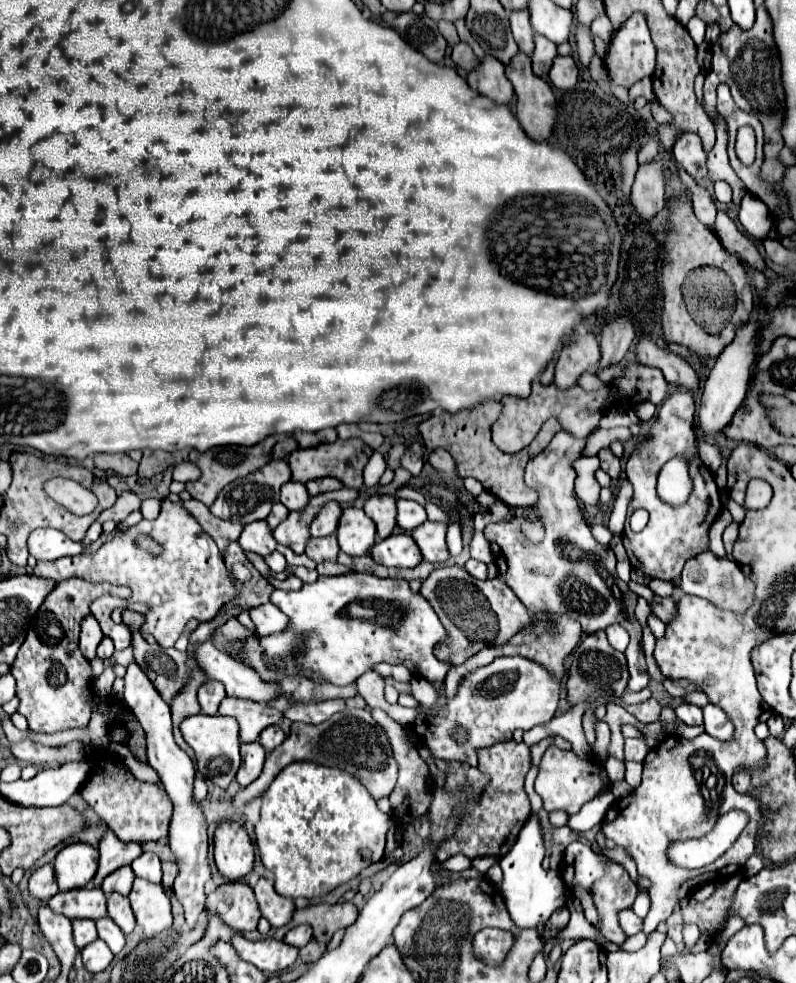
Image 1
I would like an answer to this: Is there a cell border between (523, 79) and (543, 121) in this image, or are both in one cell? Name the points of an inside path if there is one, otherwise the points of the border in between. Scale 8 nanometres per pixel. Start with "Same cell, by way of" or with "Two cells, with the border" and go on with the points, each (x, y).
Same cell, by way of (528, 100)

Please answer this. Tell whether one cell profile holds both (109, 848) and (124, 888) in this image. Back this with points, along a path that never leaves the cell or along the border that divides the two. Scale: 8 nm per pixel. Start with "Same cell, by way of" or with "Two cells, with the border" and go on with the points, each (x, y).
Two cells, with the border (100, 887), (102, 881), (110, 873), (113, 873), (114, 871), (116, 871), (116, 869), (119, 869), (120, 867), (131, 865)

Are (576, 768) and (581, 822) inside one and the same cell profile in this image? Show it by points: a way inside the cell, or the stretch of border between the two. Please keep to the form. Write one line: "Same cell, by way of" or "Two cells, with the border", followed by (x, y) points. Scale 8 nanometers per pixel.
Two cells, with the border (570, 816), (578, 813), (578, 811), (580, 811), (580, 809), (588, 801), (595, 799), (597, 796), (600, 796), (603, 793), (603, 791)

